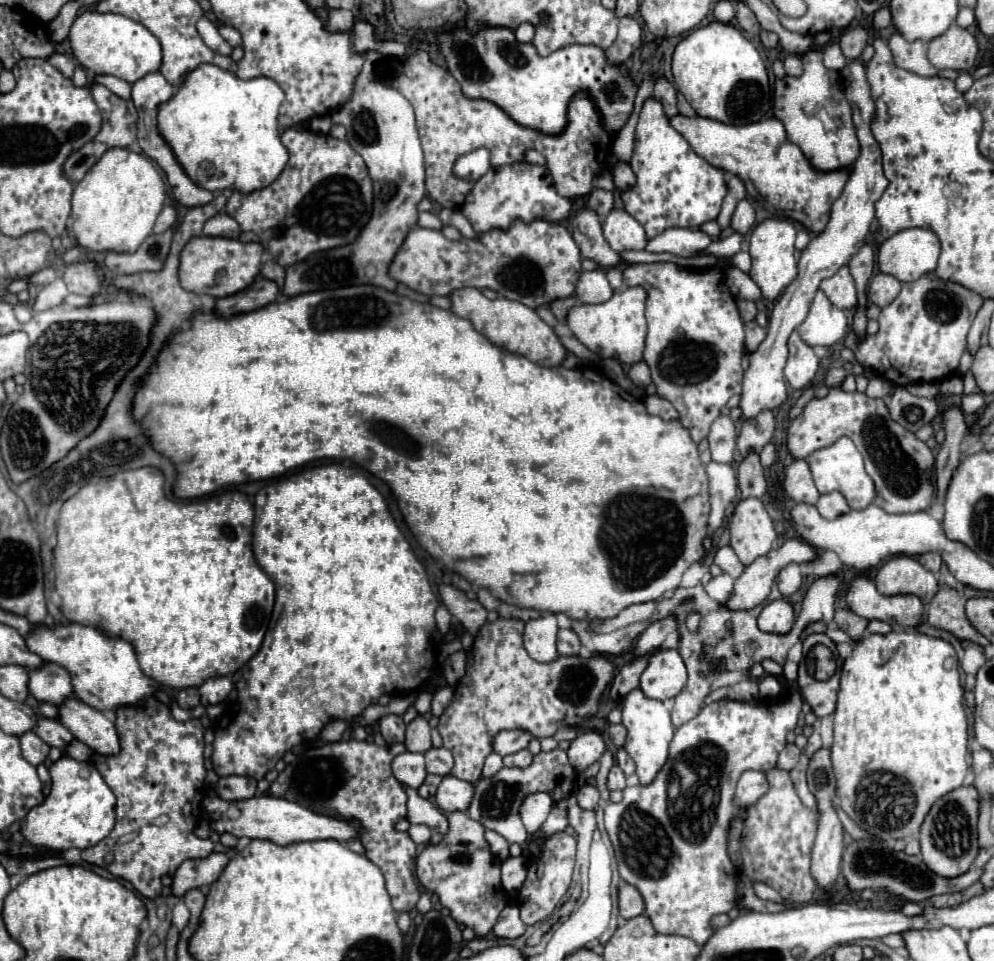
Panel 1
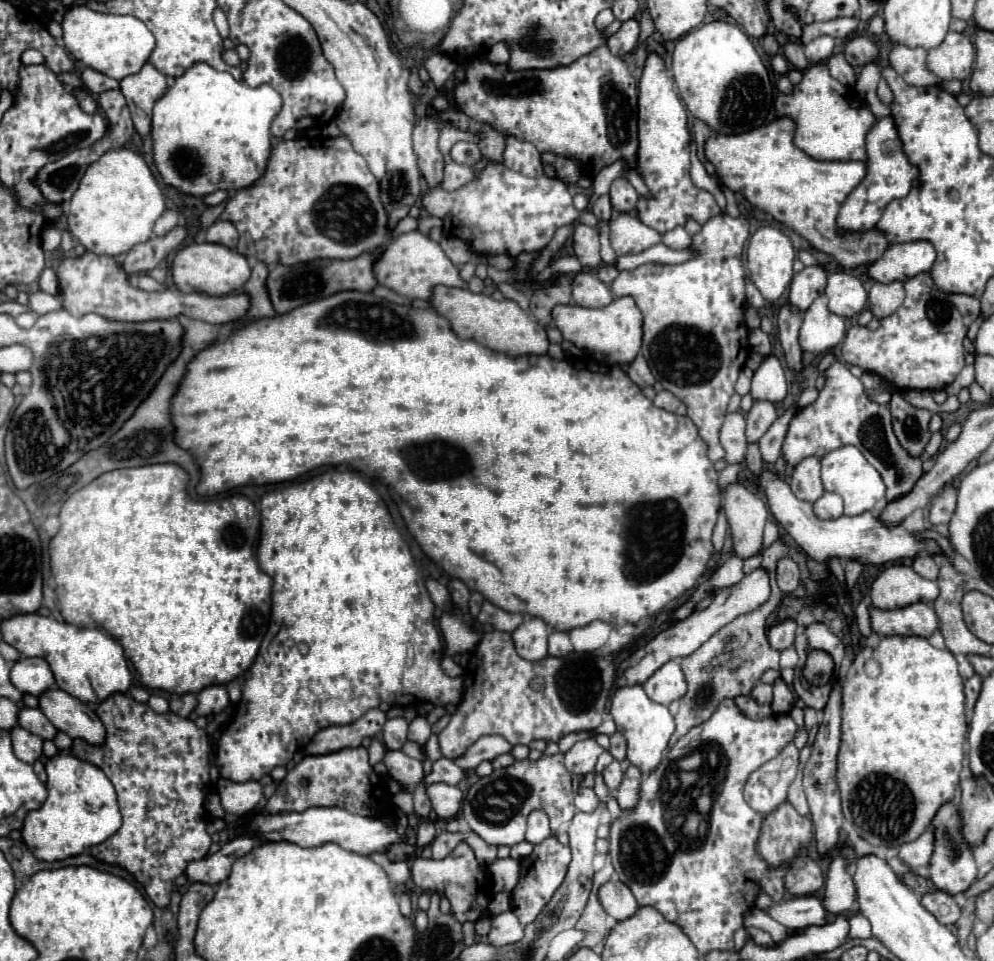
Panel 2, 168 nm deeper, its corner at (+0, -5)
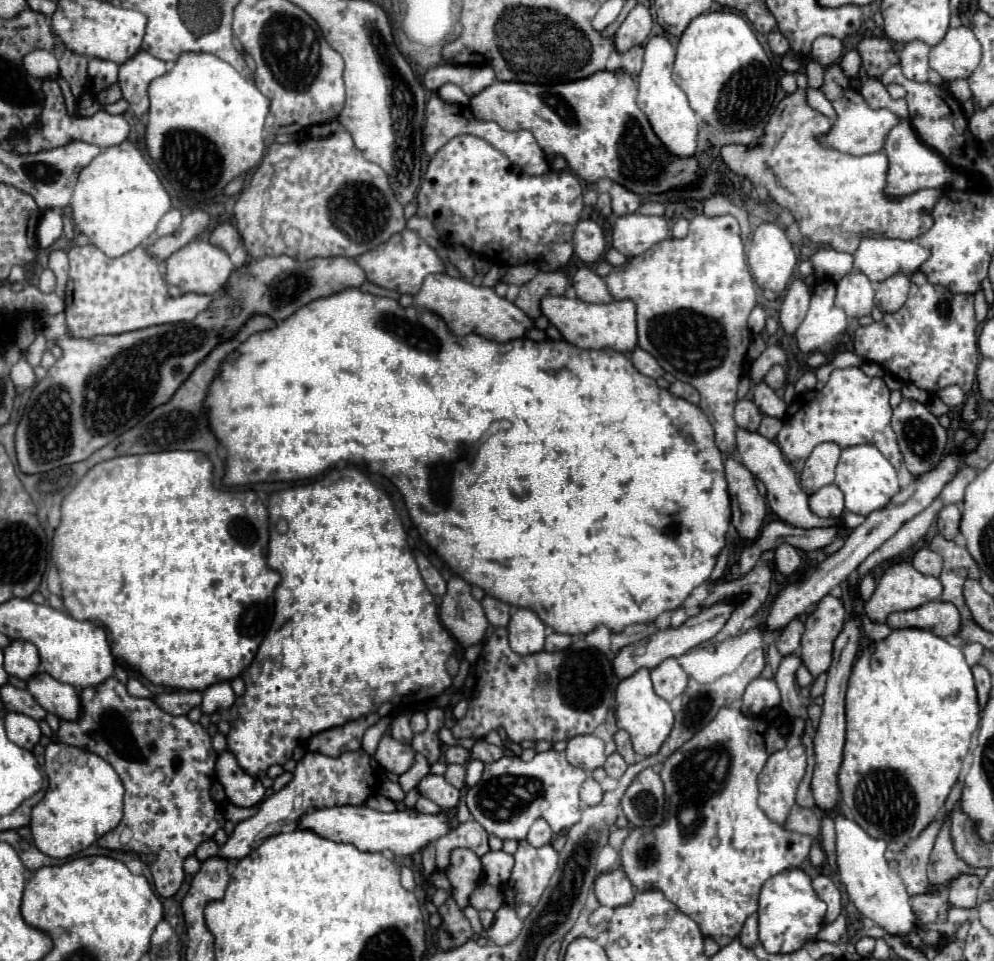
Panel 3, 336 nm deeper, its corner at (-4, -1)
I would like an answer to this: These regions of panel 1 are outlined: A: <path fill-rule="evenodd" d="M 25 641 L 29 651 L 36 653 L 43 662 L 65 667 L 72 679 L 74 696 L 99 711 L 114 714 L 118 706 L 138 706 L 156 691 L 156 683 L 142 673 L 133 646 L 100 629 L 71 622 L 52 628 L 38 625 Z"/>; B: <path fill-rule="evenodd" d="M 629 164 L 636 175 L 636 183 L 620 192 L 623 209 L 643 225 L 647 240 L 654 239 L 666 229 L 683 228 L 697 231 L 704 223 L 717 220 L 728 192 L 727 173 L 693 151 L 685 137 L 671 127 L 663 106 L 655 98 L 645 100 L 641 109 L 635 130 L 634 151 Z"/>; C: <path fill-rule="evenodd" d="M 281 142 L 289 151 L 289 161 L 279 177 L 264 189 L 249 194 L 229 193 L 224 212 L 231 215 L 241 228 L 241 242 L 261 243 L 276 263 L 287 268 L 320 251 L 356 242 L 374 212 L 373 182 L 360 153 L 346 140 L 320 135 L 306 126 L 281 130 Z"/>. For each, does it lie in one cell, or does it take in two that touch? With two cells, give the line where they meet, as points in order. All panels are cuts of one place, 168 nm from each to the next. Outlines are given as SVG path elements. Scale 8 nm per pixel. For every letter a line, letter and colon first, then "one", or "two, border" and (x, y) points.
A: one
B: one
C: one

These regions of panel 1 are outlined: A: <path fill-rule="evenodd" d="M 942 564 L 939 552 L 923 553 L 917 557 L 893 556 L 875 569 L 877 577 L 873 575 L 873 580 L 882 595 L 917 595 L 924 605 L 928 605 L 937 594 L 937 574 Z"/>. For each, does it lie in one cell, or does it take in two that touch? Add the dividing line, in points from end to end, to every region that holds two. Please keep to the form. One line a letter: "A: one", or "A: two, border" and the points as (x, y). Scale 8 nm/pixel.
A: two, border (916, 557), (926, 568), (936, 575)

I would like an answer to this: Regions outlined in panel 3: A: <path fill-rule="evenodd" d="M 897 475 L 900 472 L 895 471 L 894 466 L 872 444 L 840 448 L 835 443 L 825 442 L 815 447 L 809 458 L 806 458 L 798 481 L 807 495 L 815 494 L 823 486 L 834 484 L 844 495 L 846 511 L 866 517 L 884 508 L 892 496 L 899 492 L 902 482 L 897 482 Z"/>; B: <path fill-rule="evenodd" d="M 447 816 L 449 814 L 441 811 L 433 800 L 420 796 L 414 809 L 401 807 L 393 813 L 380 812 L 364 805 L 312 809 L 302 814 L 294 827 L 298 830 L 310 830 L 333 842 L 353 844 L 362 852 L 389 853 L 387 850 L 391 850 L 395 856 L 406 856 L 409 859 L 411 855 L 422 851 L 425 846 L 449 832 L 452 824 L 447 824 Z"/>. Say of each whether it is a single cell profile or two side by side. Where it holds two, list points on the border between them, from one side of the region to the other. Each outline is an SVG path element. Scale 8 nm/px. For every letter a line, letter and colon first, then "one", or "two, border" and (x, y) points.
A: two, border (842, 448), (834, 470), (834, 483)
B: two, border (413, 809), (430, 814), (442, 812)

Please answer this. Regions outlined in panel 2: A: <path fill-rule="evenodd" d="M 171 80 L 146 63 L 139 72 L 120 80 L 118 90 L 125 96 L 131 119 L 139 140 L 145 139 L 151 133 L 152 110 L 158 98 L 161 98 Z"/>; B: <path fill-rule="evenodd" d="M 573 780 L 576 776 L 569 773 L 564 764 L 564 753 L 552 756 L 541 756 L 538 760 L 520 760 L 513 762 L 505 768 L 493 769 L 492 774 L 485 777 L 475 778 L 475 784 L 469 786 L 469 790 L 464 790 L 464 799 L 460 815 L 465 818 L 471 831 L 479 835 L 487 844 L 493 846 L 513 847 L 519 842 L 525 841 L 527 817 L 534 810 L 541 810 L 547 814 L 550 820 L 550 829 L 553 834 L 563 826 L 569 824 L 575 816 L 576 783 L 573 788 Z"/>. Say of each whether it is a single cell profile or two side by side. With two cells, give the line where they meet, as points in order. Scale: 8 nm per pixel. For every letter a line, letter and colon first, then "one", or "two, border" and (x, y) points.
A: one
B: one

